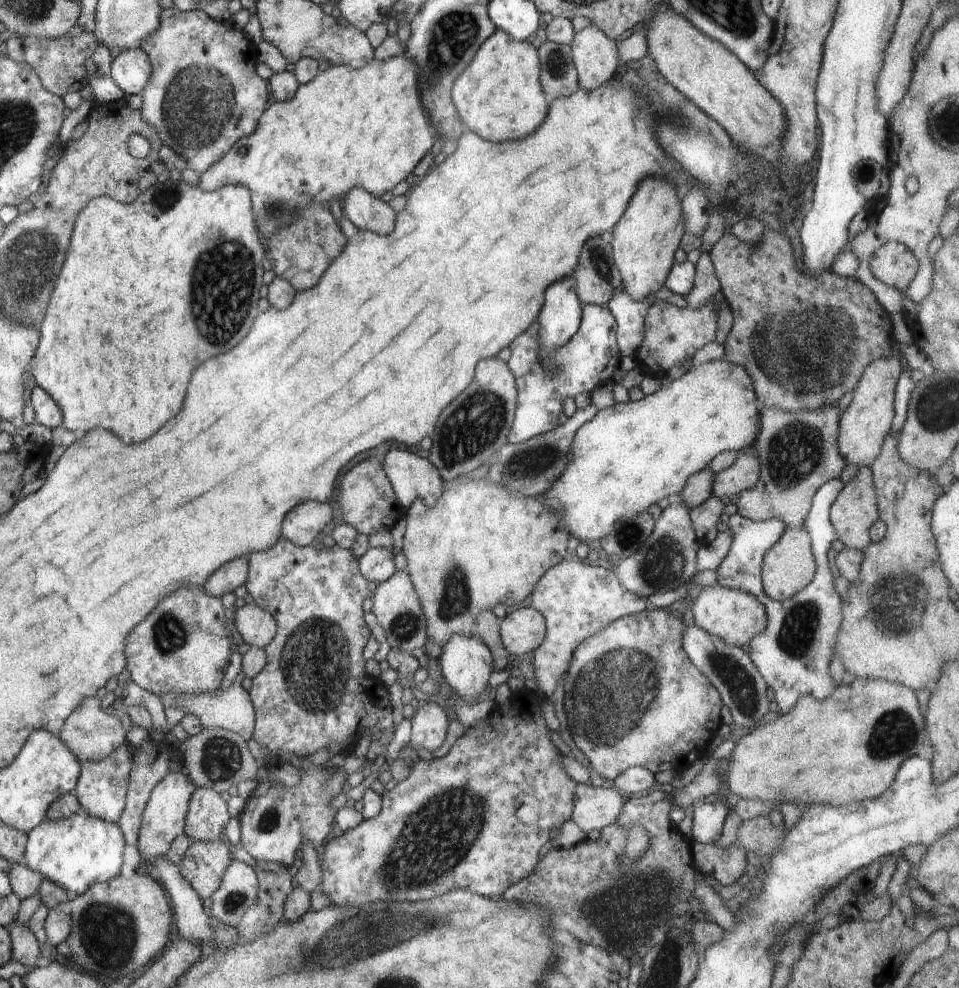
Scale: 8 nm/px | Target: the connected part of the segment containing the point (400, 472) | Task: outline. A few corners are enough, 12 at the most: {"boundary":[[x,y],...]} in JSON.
{"boundary":[[388,450],[383,466],[407,511],[420,496],[432,506],[444,480],[411,450]]}

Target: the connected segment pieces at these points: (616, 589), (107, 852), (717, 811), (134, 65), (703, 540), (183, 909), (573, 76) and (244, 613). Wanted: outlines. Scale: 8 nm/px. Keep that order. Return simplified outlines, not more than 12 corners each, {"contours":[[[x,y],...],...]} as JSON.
{"contours":[[[567,557],[527,603],[546,636],[532,654],[554,694],[580,642],[651,607],[612,568]],[[86,813],[30,832],[25,864],[84,896],[117,879],[120,827]],[[731,800],[693,809],[691,842],[714,845],[722,836]],[[141,48],[112,59],[110,77],[124,94],[143,94],[153,64]],[[712,495],[690,509],[701,545],[718,536],[724,504]],[[158,858],[180,938],[204,953],[215,945],[214,930],[199,894],[179,868]],[[571,46],[537,50],[543,92],[560,98],[579,84]],[[240,602],[235,632],[244,643],[265,650],[278,627],[270,612]]]}

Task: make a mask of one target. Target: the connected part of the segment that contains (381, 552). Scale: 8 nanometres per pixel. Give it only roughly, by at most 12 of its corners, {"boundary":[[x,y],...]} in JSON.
{"boundary":[[369,547],[360,572],[378,585],[396,572],[395,549]]}

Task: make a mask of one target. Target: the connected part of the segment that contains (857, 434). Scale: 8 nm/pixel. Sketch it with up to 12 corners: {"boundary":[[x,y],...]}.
{"boundary":[[899,357],[872,360],[840,416],[846,464],[869,467],[894,424]]}

